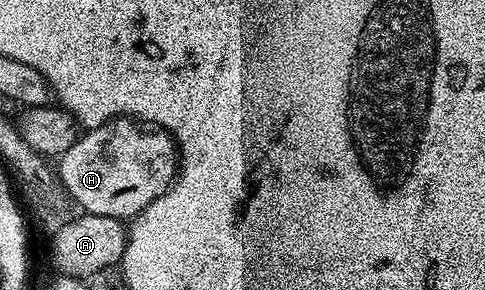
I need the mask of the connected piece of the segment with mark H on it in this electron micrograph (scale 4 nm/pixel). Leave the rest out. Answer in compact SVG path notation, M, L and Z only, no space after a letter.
M116 116L103 122L103 126L82 131L77 140L59 157L55 172L59 177L64 195L70 196L78 204L82 213L103 218L115 218L122 222L132 221L155 198L159 198L179 175L179 157L177 143L167 132L159 128L146 126L127 116Z

